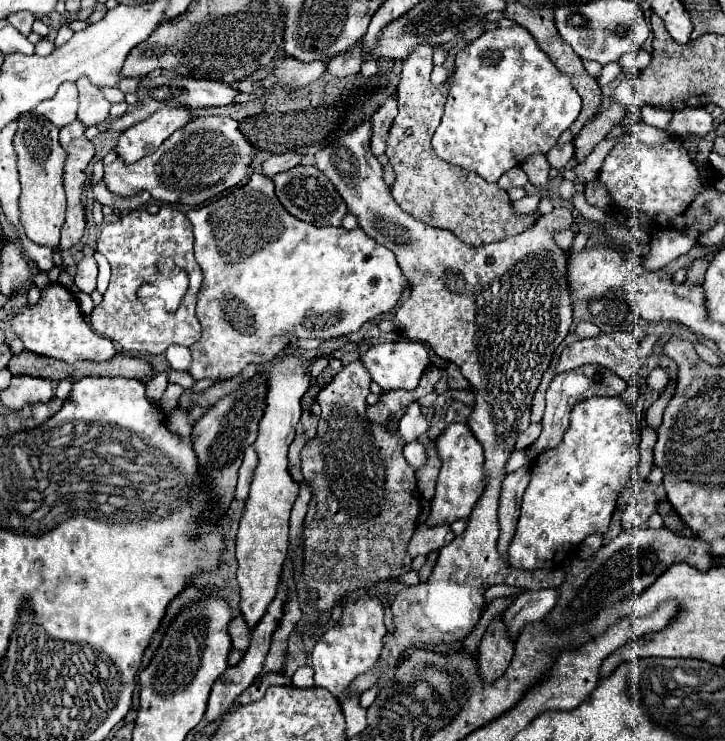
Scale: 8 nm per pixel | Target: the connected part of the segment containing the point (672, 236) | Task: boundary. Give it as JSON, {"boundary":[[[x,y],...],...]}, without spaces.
{"boundary":[[[658,229],[654,233],[656,235],[652,237],[652,247],[646,257],[646,261],[648,261],[646,269],[666,267],[678,255],[688,253],[696,245],[696,239],[692,239],[686,233],[680,233],[676,229]]]}

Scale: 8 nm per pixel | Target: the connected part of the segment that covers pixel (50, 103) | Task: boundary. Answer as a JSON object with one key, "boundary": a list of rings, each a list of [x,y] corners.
{"boundary":[[[62,83],[52,99],[36,105],[36,109],[30,109],[28,115],[48,119],[60,129],[66,123],[72,123],[76,119],[76,109],[78,109],[76,85],[74,83]]]}

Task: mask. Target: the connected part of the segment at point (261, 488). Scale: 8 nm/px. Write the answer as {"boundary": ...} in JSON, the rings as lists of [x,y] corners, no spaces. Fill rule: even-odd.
{"boundary":[[[290,337],[286,349],[294,349],[290,357],[284,361],[276,361],[268,369],[268,405],[264,417],[260,421],[258,439],[254,443],[260,463],[254,471],[254,479],[250,485],[250,495],[246,501],[246,511],[240,519],[238,535],[236,535],[236,559],[238,559],[238,587],[240,587],[240,613],[248,625],[254,629],[256,623],[264,617],[266,607],[272,603],[276,595],[276,587],[280,581],[282,565],[288,555],[288,519],[294,499],[298,495],[298,483],[288,473],[288,447],[296,435],[296,425],[300,421],[300,399],[308,389],[308,375],[304,371],[302,361],[296,355],[296,337]]]}

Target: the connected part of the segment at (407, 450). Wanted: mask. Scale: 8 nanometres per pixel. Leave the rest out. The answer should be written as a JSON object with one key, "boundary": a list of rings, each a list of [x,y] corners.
{"boundary":[[[414,441],[412,445],[404,445],[404,457],[408,459],[408,463],[414,469],[420,469],[426,463],[426,453],[424,453],[424,445],[420,441]]]}

